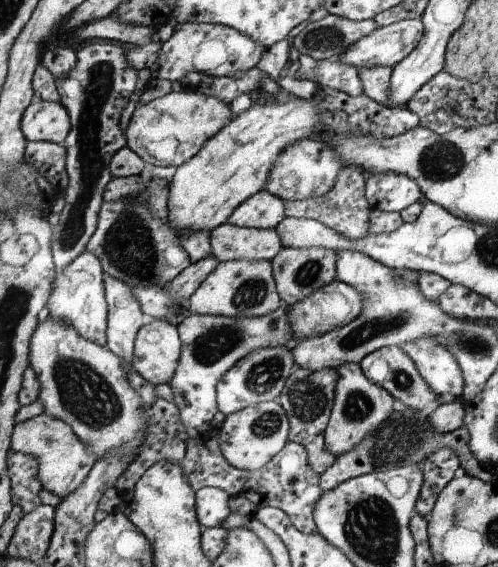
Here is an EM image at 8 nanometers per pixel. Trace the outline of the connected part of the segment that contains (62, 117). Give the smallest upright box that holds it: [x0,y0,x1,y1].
[21,95,72,145]

